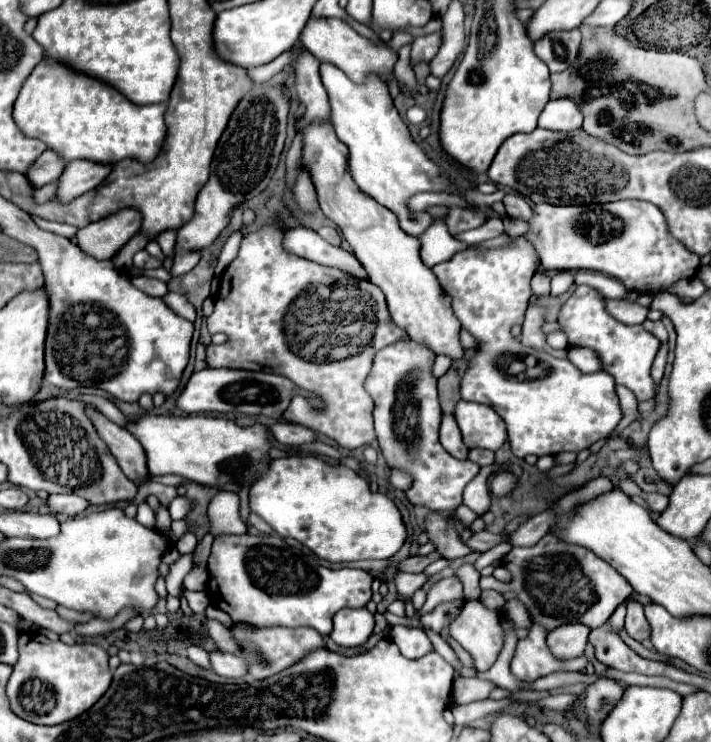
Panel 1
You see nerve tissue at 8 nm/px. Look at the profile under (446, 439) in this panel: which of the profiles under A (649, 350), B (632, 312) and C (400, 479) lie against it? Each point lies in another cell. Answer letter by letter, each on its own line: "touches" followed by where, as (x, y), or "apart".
A: apart
B: apart
C: apart

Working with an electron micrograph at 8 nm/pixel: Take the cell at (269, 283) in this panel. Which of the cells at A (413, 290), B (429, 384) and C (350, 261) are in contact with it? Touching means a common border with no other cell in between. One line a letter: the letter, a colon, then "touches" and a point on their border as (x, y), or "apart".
A: touches (388, 307)
B: touches (368, 392)
C: touches (317, 262)

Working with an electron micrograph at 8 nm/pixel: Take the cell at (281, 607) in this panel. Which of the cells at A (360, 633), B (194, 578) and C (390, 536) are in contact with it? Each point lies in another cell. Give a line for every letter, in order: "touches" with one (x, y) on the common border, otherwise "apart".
A: touches (339, 610)
B: touches (208, 578)
C: touches (279, 535)

